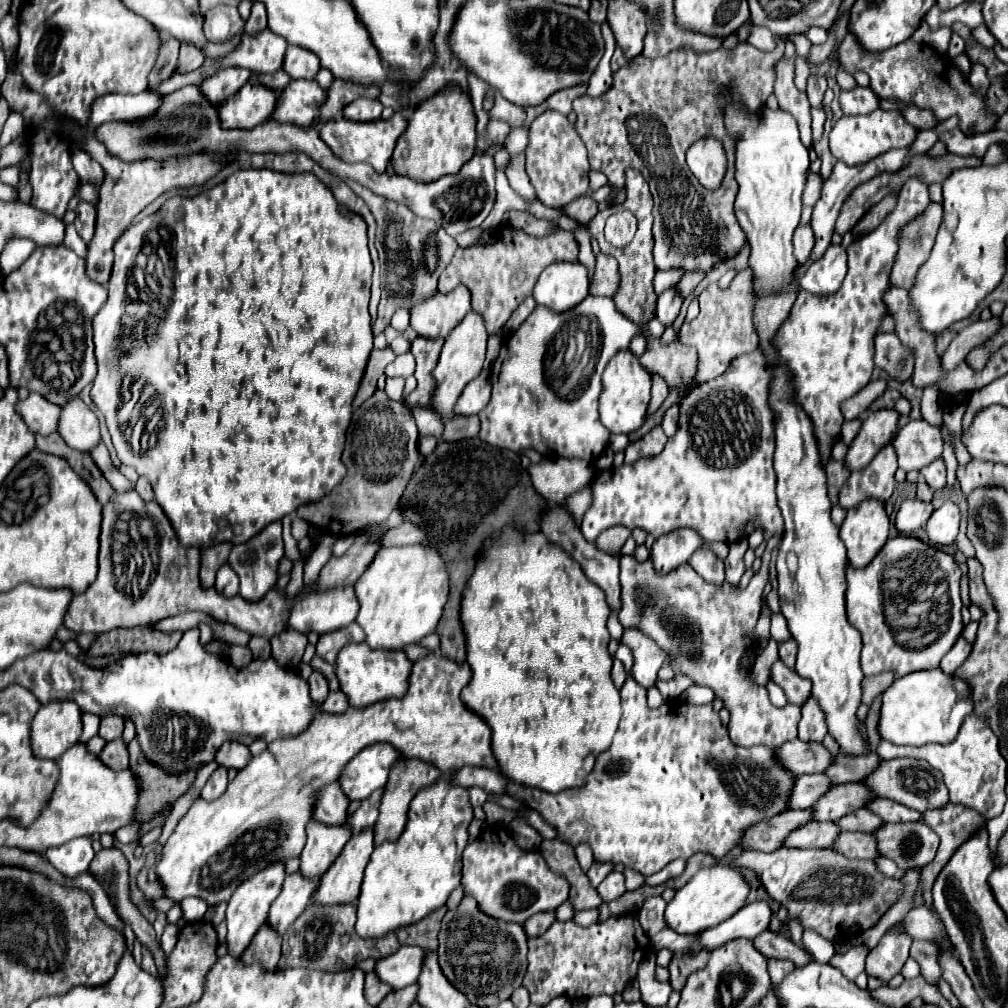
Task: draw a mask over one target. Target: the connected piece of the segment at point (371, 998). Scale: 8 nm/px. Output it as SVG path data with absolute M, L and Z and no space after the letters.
M366 971L364 975L364 995L366 995L366 1001L370 1005L376 1007L376 1003L380 1003L380 999L384 999L384 995L388 995L392 989L390 987L384 987L384 983L380 983L374 975L374 971Z

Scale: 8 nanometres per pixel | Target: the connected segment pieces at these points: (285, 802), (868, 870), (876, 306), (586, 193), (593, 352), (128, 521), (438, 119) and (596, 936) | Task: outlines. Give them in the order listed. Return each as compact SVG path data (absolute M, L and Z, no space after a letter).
M432 653L412 667L410 685L402 699L386 699L366 709L348 707L348 711L340 715L316 713L304 733L272 741L260 757L254 757L246 769L238 771L220 799L204 801L200 797L180 819L160 853L160 861L154 867L156 879L164 887L164 897L174 903L180 903L186 897L200 897L208 903L208 907L214 907L228 901L232 891L244 879L256 875L256 871L262 871L268 863L300 855L304 847L306 825L312 819L312 791L324 787L324 783L334 783L344 769L344 763L348 763L352 755L372 743L390 743L406 757L420 757L422 761L434 763L442 773L460 769L462 765L492 767L498 771L490 749L490 727L460 701L461 690L471 676L472 671L467 662L458 664L450 657Z
M782 847L782 849L772 851L772 853L744 851L742 855L738 855L734 859L732 867L754 871L756 877L760 879L762 887L766 889L766 893L774 901L778 901L782 907L788 909L788 921L796 919L804 931L812 929L832 943L834 941L836 943L848 941L854 933L862 933L866 929L872 929L880 921L880 917L904 893L904 883L880 873L874 861L848 859L834 849L788 849L788 847Z
M910 177L900 193L892 213L870 233L854 239L848 251L848 275L842 287L832 295L814 295L800 291L796 307L780 327L774 345L780 357L790 365L798 401L814 423L818 437L822 463L830 457L832 439L840 433L844 417L840 415L840 403L846 397L856 395L872 377L874 369L874 337L888 313L882 301L890 285L890 271L898 253L900 231L916 217L920 217L930 205L926 183L920 177Z
M556 111L542 113L532 125L530 125L530 137L526 147L526 173L530 177L530 183L536 189L536 197L540 203L552 209L562 209L570 201L578 197L592 197L594 201L604 201L610 193L610 187L602 187L598 191L592 191L588 185L588 159L586 159L586 147L580 141L574 125Z
M586 297L582 303L564 313L554 313L548 307L536 307L530 317L510 335L510 339L502 343L500 355L492 363L492 399L480 413L480 439L500 449L534 449L550 457L578 457L594 463L608 447L610 439L606 427L598 419L602 371L620 349L628 347L634 335L640 335L640 327L616 311L610 297Z
M136 491L114 493L112 499L102 505L98 577L88 591L72 597L64 615L64 627L74 633L100 635L120 627L154 625L184 611L202 611L250 635L274 637L286 629L290 603L280 591L272 591L272 595L260 603L244 603L240 595L236 599L224 599L216 595L216 589L204 591L200 587L198 567L200 551L194 547L184 549L176 543L172 525L156 501L144 503Z
M446 85L434 97L422 101L408 117L408 127L400 135L392 165L394 171L416 181L432 181L436 177L454 175L462 163L476 153L476 115L466 89L460 85Z
M622 915L590 927L580 927L574 921L556 921L544 935L530 937L528 947L528 973L522 985L528 989L530 1001L544 1007L564 993L570 999L622 993L636 979L638 965L648 951L648 937L636 915Z

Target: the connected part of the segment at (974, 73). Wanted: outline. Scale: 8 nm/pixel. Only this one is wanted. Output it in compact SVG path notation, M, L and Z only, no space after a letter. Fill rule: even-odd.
M972 63L968 81L970 81L972 87L976 87L978 91L986 91L988 85L990 85L990 81L988 81L988 77L986 77L986 67L984 67L982 63Z

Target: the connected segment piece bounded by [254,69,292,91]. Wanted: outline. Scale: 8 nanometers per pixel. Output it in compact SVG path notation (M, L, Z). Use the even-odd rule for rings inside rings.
M276 71L272 75L254 75L254 81L260 85L266 85L272 91L282 91L292 79L288 79L288 75L284 75L284 71Z

